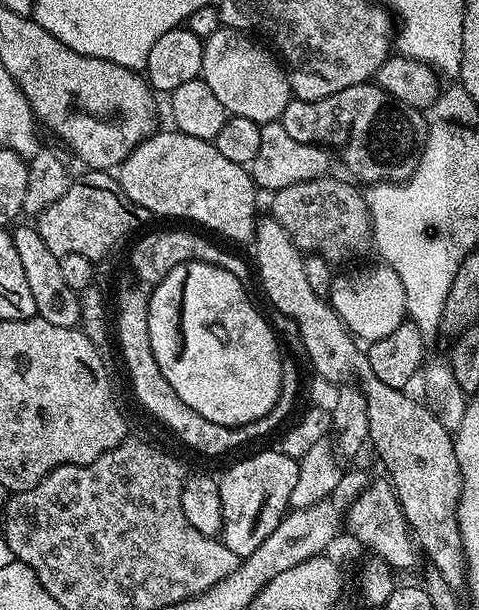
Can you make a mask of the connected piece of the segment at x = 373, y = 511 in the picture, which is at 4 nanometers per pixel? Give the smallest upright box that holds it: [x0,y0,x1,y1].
[345,479,421,570]

